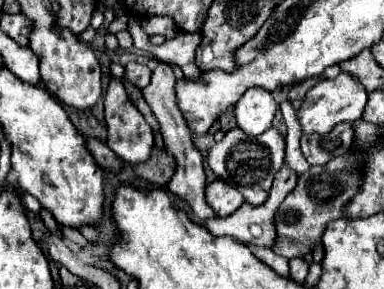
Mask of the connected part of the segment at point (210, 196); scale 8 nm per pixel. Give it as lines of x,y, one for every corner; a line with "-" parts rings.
214,180
206,186
206,202
218,216
228,216
244,204
242,194
222,180

